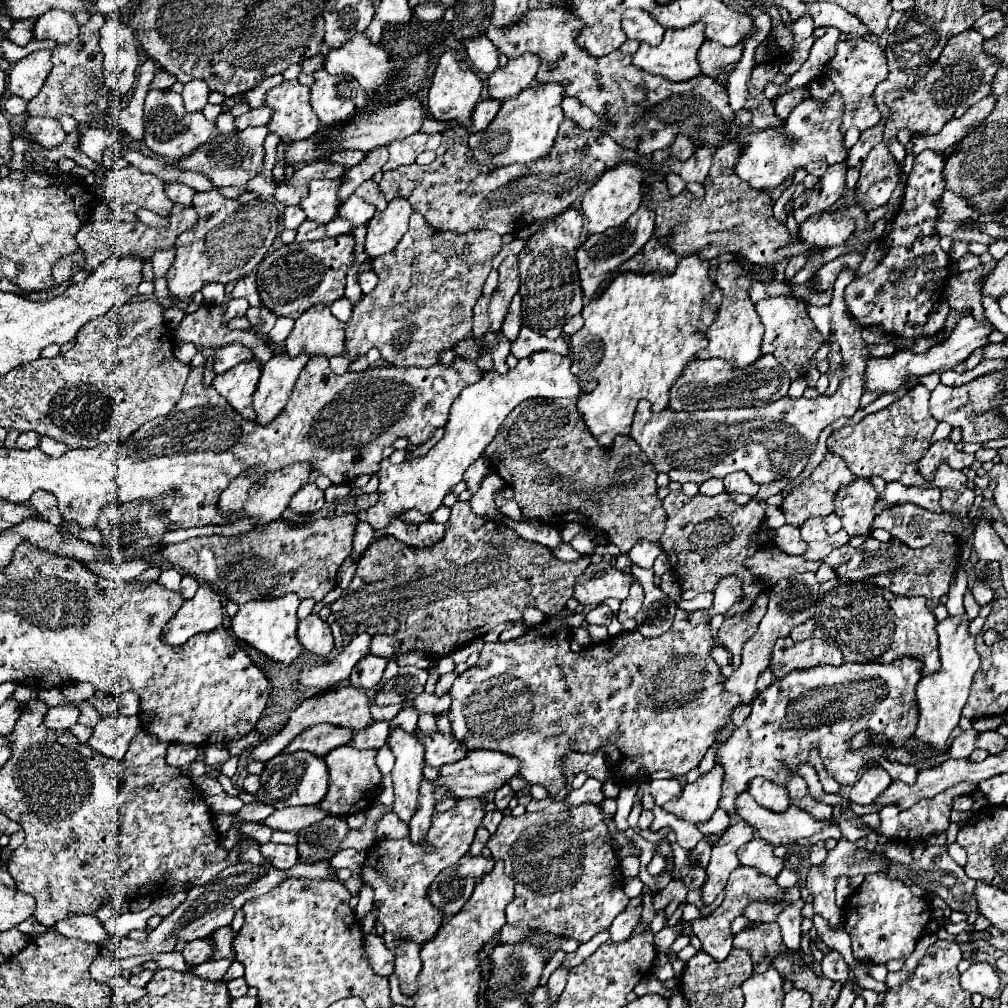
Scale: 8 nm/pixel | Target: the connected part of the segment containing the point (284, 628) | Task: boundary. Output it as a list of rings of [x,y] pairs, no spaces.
[[[285,593],[277,599],[249,601],[249,603],[241,605],[237,615],[231,619],[231,631],[235,633],[237,639],[253,645],[255,649],[259,649],[261,653],[271,657],[273,661],[291,663],[303,651],[303,647],[295,635],[297,621],[299,621],[297,619],[297,607],[299,607],[299,599],[293,593]]]

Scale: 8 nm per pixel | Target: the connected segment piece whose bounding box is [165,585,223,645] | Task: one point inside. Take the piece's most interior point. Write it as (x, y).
(204, 612)

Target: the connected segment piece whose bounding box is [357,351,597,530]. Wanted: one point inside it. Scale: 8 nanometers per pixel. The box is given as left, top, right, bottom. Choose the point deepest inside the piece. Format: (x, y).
(421, 483)

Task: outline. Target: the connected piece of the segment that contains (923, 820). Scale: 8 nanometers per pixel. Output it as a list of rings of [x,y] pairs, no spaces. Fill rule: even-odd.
[[[961,783],[957,787],[947,789],[945,793],[933,797],[933,799],[921,799],[917,805],[913,805],[911,809],[897,809],[897,805],[887,805],[879,811],[881,817],[881,829],[879,833],[885,835],[891,841],[913,841],[913,843],[923,843],[927,837],[941,833],[949,827],[949,813],[951,813],[951,803],[955,797],[961,795],[969,795],[973,793],[977,787],[973,783]]]

